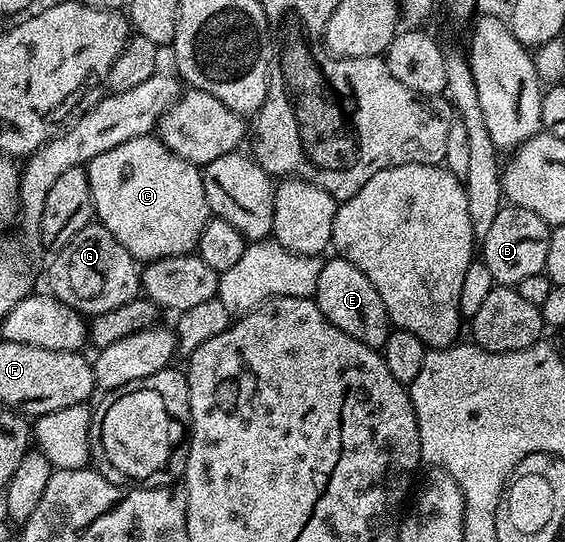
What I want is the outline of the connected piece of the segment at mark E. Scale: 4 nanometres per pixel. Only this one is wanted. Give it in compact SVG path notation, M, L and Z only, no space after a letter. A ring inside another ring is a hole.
M338 255L332 258L332 261L327 259L323 262L313 300L318 303L325 319L333 323L333 327L345 331L345 335L357 339L357 343L365 343L365 347L382 350L393 331L393 326L385 311L385 303L381 303L381 295L377 295L373 283L369 283L369 278L362 271L357 271L353 263Z

